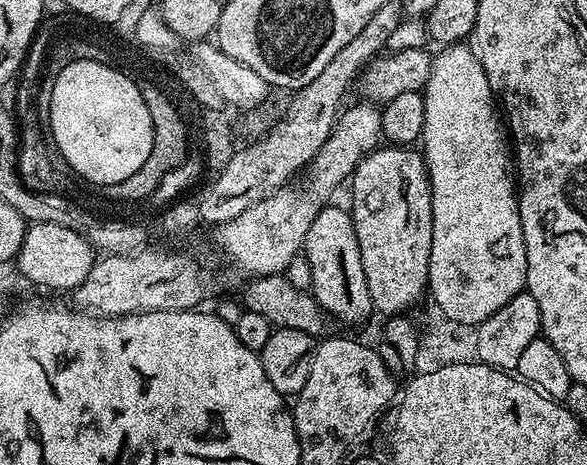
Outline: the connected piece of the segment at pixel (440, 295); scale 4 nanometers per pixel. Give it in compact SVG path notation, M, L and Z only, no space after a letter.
M455 44L437 52L439 54L433 55L430 75L422 90L424 132L420 139L420 153L426 160L432 196L432 256L428 268L428 294L434 297L431 298L433 305L439 306L452 320L479 326L488 320L488 316L492 316L492 312L504 308L512 296L523 293L526 284L526 249L518 211L519 191L512 173L512 146L488 84L488 76L477 54L466 44Z

